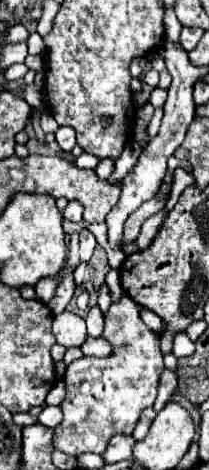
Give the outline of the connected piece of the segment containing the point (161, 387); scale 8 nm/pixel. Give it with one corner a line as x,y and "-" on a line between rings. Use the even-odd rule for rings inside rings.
164,369
162,375
160,375
160,383
158,383
158,395
156,395
156,403
154,403
154,411
162,411
164,405
168,403
170,395
176,391
176,385
178,385
178,379
176,379
176,373
170,371
170,369

